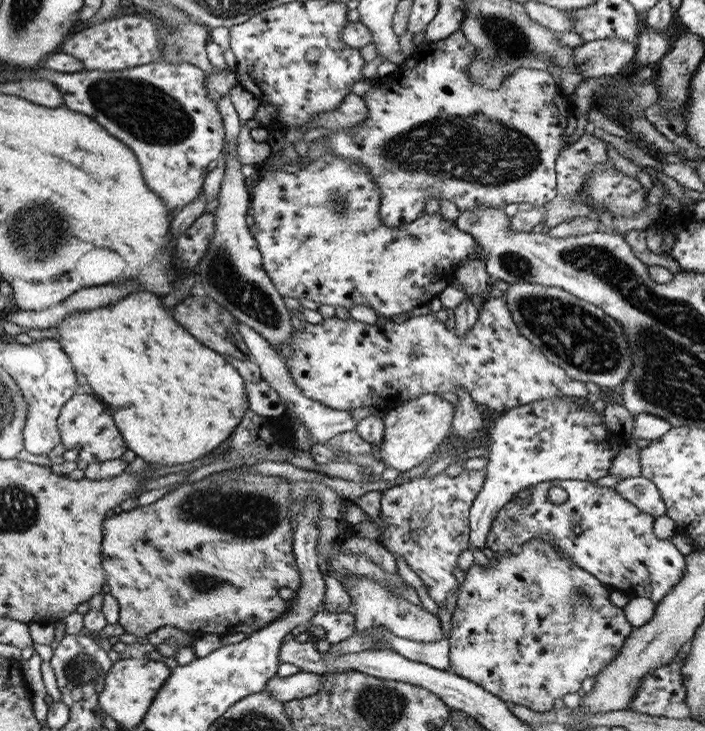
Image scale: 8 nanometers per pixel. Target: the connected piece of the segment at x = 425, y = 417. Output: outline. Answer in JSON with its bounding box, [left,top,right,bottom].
[374,394,454,471]

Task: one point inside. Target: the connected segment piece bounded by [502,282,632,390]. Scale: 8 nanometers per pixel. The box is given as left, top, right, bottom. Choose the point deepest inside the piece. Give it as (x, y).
(578, 337)

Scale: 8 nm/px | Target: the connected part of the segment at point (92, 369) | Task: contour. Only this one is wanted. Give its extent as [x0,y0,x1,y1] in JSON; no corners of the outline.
[53,291,248,466]

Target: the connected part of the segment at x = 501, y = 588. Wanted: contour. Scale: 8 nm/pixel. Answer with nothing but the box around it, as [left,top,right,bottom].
[446,540,632,712]

